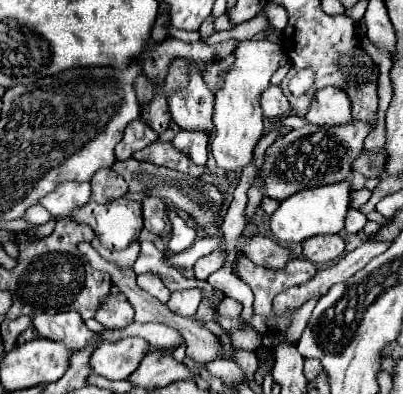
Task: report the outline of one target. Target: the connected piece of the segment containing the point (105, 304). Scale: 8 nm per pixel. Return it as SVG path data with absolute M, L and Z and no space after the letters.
M123 292L109 294L95 312L95 320L105 328L125 328L133 322L133 306L127 302Z

